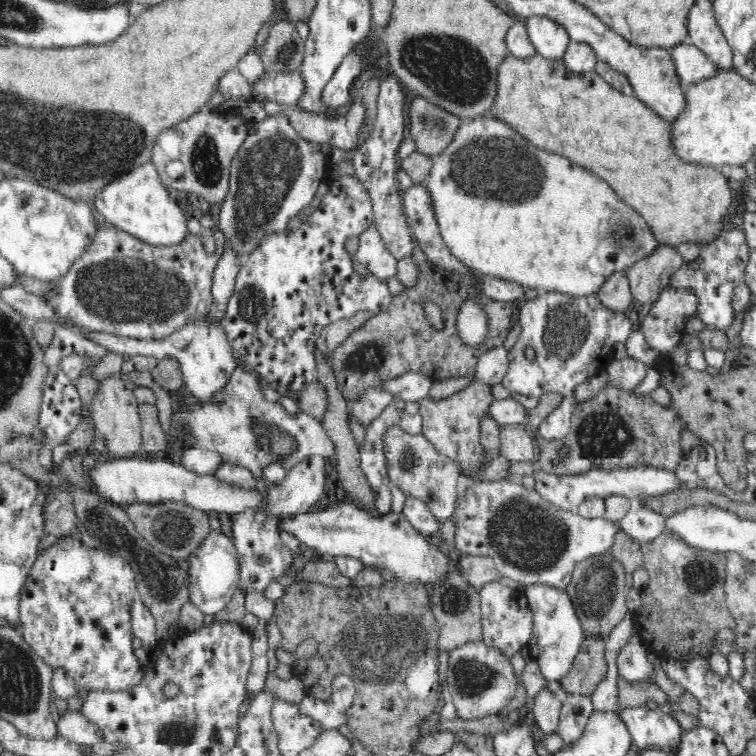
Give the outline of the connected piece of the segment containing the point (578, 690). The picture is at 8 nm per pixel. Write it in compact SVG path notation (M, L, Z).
M588 638L582 642L570 670L560 679L560 686L567 696L580 694L592 697L607 672L604 653L604 642L601 640Z

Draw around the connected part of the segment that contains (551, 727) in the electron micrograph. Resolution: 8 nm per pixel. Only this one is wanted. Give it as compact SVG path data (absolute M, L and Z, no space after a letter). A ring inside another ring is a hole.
M546 688L531 699L532 713L540 728L540 735L548 734L550 736L557 732L562 704L563 702Z

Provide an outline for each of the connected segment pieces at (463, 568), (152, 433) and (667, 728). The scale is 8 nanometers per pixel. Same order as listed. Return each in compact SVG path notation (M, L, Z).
M466 555L458 562L458 573L477 591L484 585L500 580L500 574L494 561L486 557Z
M140 404L140 410L139 416L142 422L141 432L143 435L142 455L156 458L157 455L167 454L169 451L168 440L166 440L164 428L160 424L156 406Z
M619 704L611 709L629 732L634 746L638 749L646 747L673 747L682 730L672 715L660 709L649 709L647 706L622 707Z

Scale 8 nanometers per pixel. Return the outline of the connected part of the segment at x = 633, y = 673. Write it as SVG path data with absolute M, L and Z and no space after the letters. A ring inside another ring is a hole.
M639 633L632 634L628 643L623 646L616 658L618 675L629 682L655 682L654 670L656 667L650 663L646 654L650 651L646 649L644 639Z

